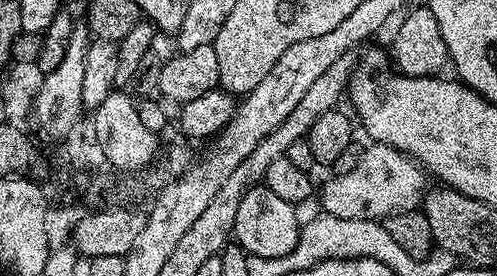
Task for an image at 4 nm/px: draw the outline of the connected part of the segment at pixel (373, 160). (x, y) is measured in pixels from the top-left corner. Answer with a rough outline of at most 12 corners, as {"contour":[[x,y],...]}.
{"contour":[[370,143],[320,185],[321,212],[377,221],[419,208],[423,166]]}

